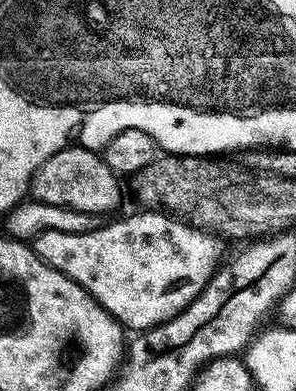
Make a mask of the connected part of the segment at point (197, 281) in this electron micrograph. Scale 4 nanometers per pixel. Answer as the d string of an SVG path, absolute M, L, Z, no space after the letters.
M137 211L137 216L128 216L125 220L105 223L103 228L82 234L62 234L58 230L50 230L38 234L31 241L33 252L42 258L54 270L64 272L78 286L85 288L107 312L119 320L125 329L147 330L165 324L174 318L212 280L212 274L221 263L220 245L217 237L200 232L180 220L165 216L160 212Z

